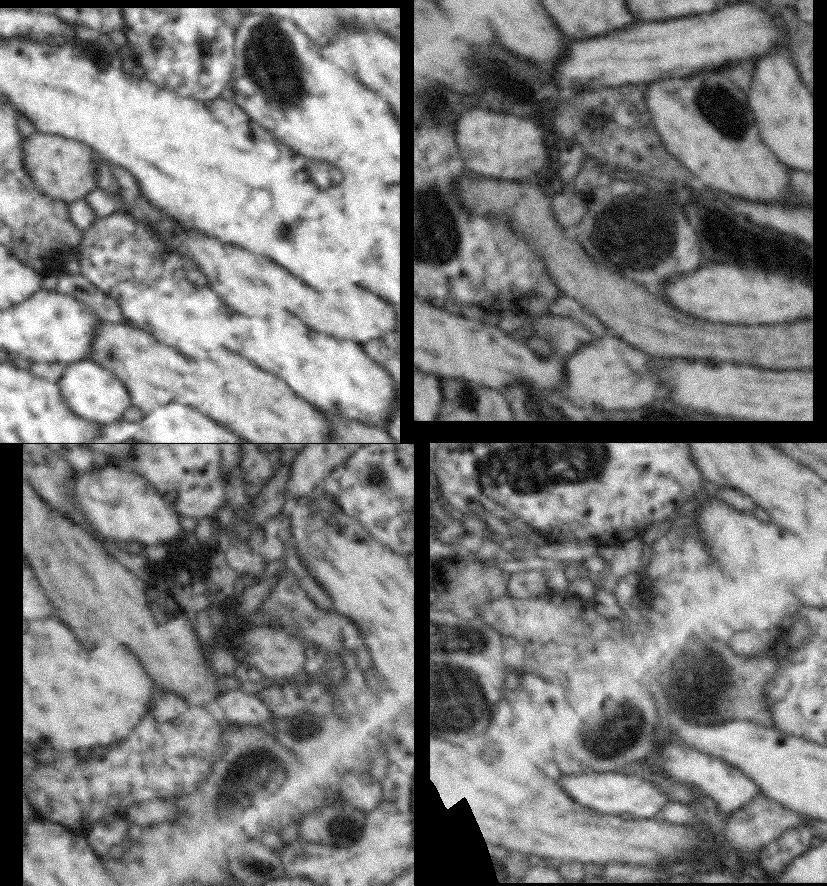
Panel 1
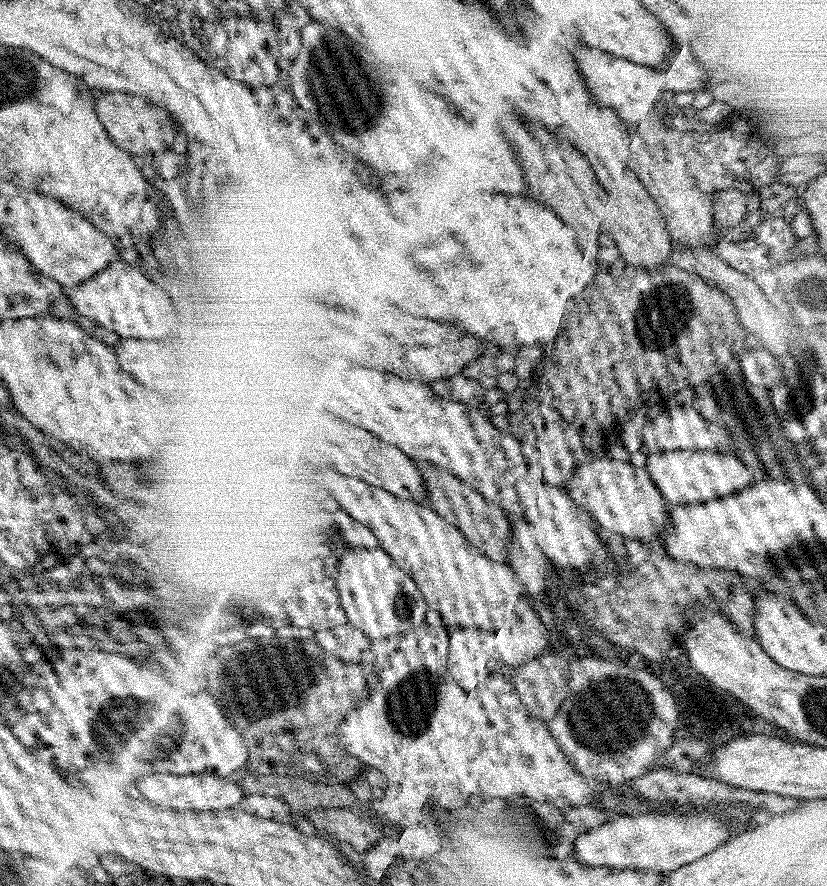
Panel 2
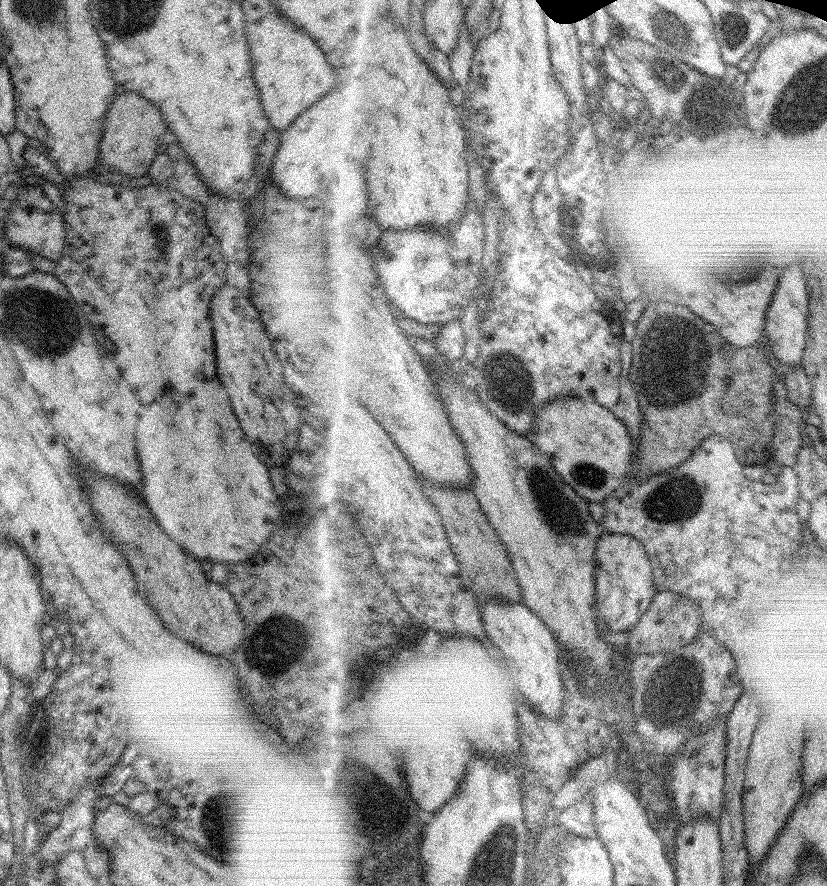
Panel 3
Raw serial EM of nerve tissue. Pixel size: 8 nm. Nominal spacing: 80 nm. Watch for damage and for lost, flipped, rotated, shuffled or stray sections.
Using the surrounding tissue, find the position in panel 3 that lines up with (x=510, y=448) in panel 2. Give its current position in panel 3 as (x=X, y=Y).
(x=384, y=539)

